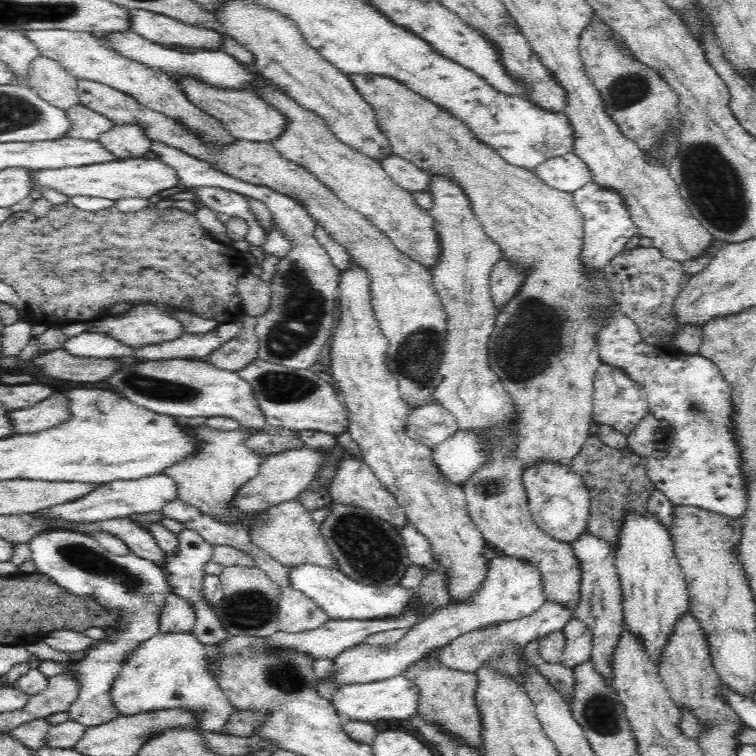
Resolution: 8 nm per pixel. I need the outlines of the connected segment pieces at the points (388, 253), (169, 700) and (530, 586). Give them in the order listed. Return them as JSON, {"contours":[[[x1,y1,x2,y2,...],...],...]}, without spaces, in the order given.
{"contours":[[[80,78,77,81,79,104,109,118,115,125,137,124,151,142,157,140,172,148,179,148,228,176,270,187,300,201,315,224,322,226,331,240,346,248,351,255,351,264,370,275,373,309,382,334,388,339,387,365,399,384,400,398,409,406,422,407,436,402,433,394,443,380,439,368,447,344,448,315,442,299,433,288,429,268,400,252,388,236,362,214,349,208,321,180,304,167,285,159,272,142,236,139,225,145,210,145,178,121,140,104,124,92,93,80]],[[193,631,160,632,142,642,112,684,111,698,119,715,184,710,194,712,200,731,225,735,235,709,208,670,206,654,211,649,211,646,198,641]],[[496,555,489,562,488,572,477,593,459,603,450,599,437,611,410,627,404,638,396,644,372,646,362,643,344,650,334,659,332,678,318,680,316,686,319,696,331,702,340,685,378,682,402,675,409,664,420,660,430,651,450,644,458,636,494,622,518,620,538,610,546,601,542,575,530,561,510,555]]]}

